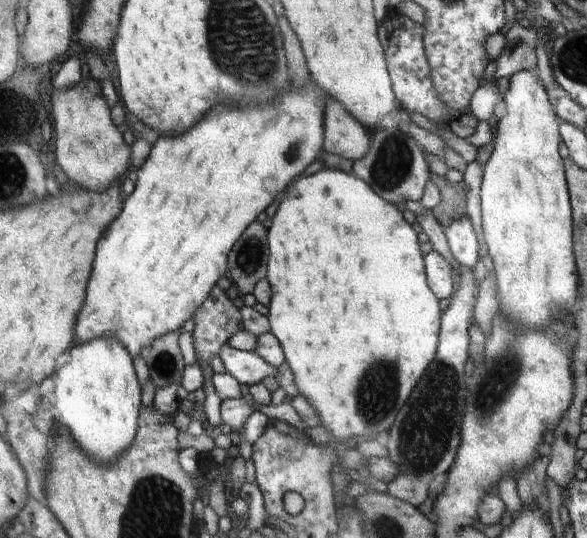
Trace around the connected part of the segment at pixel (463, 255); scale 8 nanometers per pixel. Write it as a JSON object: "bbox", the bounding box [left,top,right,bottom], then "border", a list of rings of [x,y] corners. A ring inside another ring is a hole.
{"bbox":[445,214,480,268],"border":[[[465,214],[445,229],[445,236],[449,245],[449,250],[453,258],[465,268],[473,268],[480,258],[479,239],[475,234],[475,228]]]}

